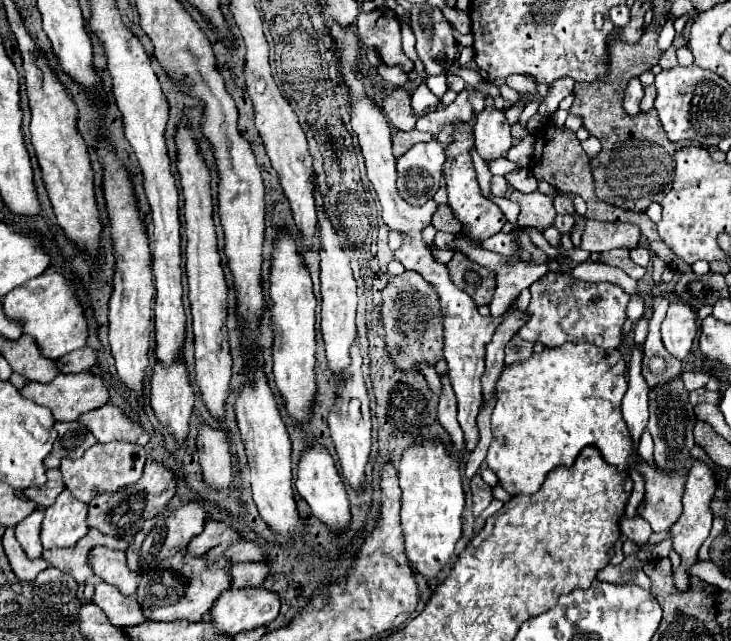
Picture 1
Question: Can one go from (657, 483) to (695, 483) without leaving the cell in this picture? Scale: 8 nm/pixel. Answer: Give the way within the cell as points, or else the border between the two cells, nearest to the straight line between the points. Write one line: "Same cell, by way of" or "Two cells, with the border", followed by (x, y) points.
Two cells, with the border (670, 529), (673, 522), (678, 521), (682, 514), (682, 497), (688, 469)

